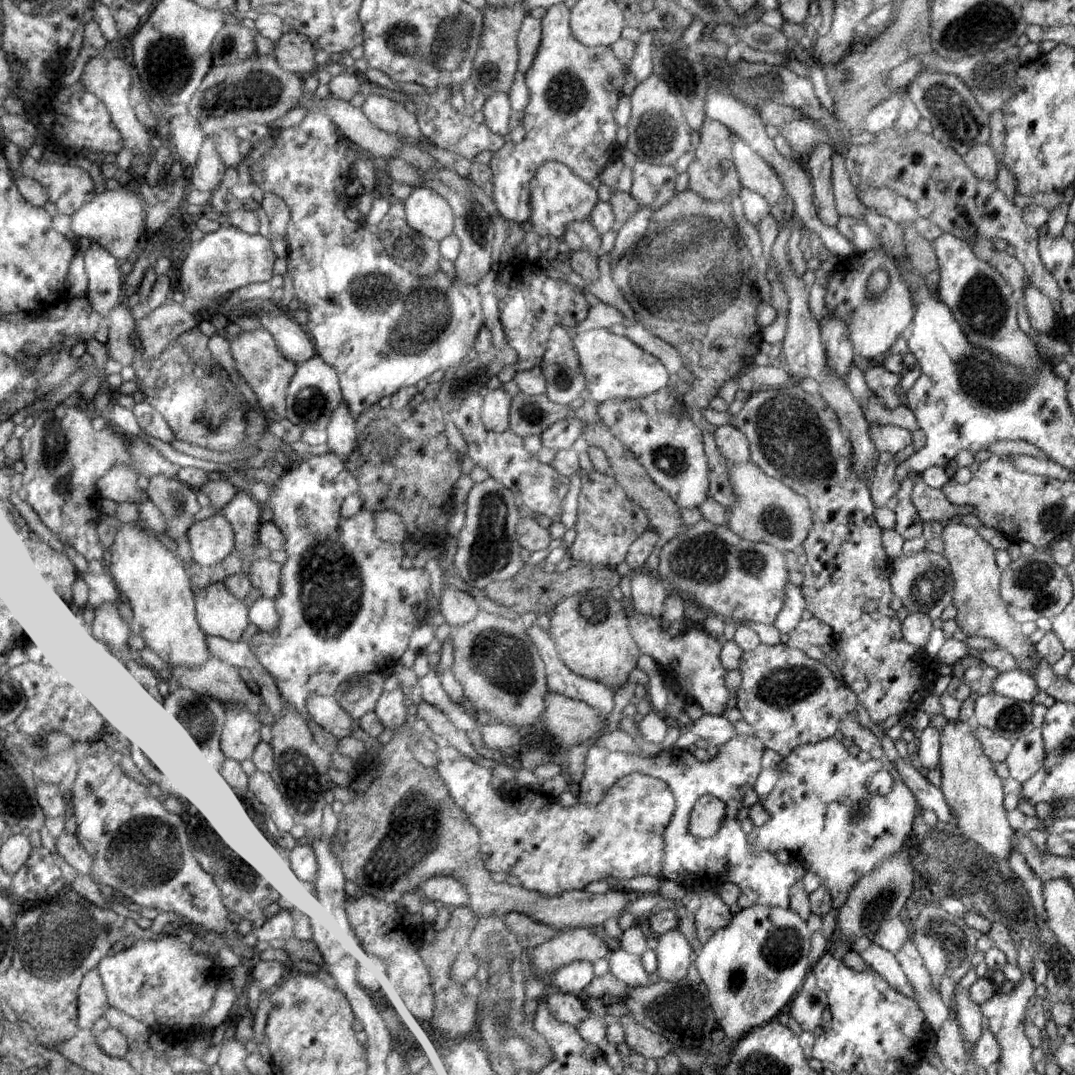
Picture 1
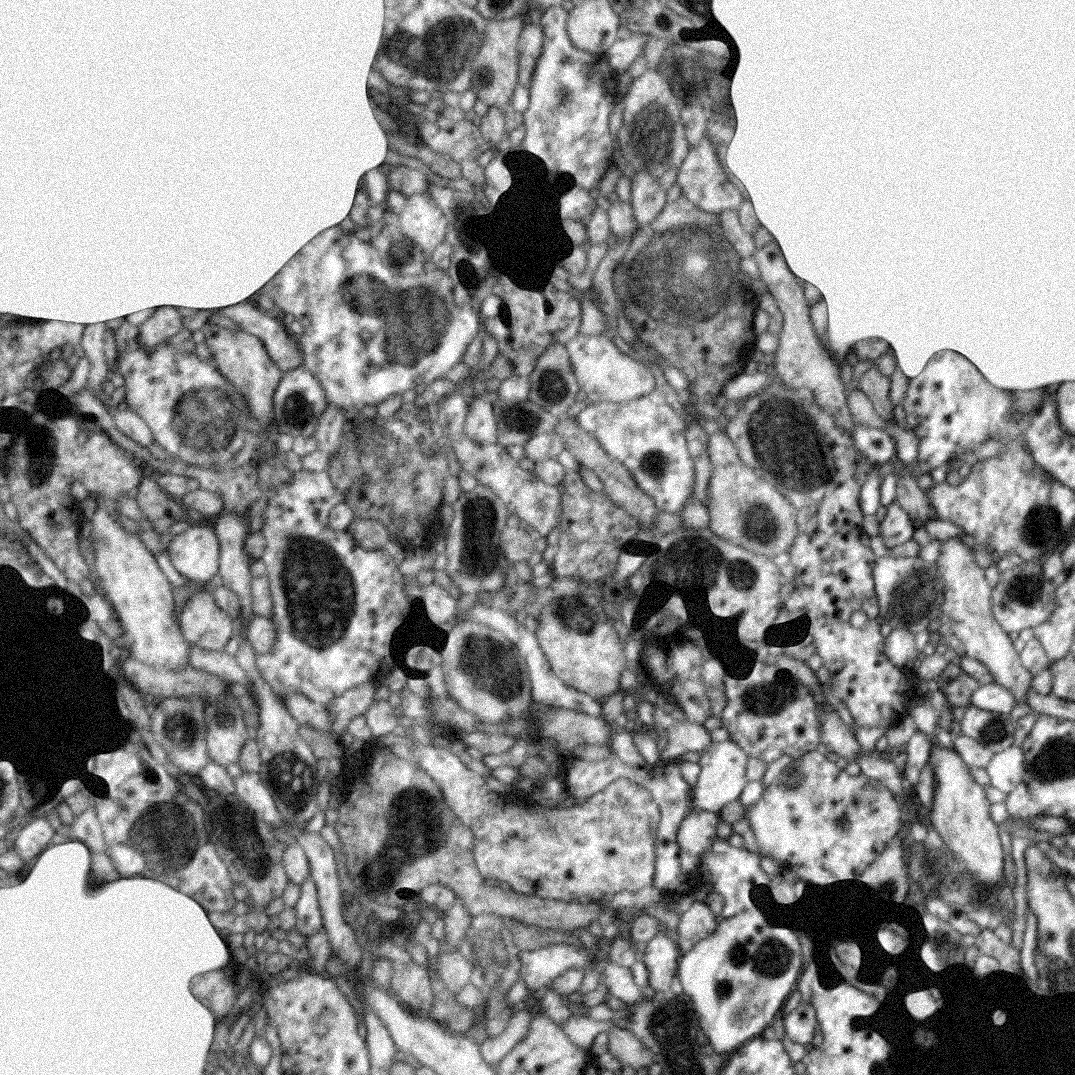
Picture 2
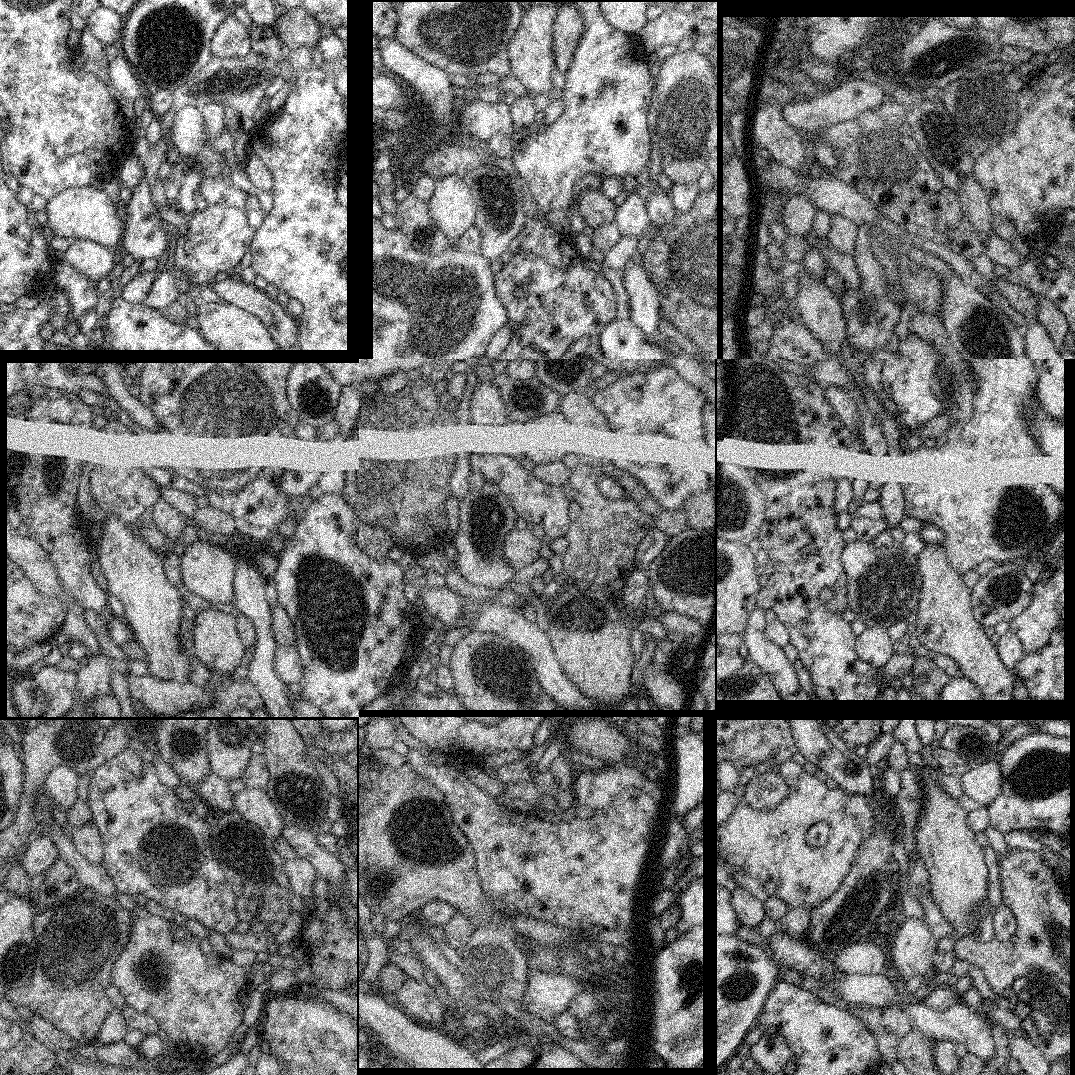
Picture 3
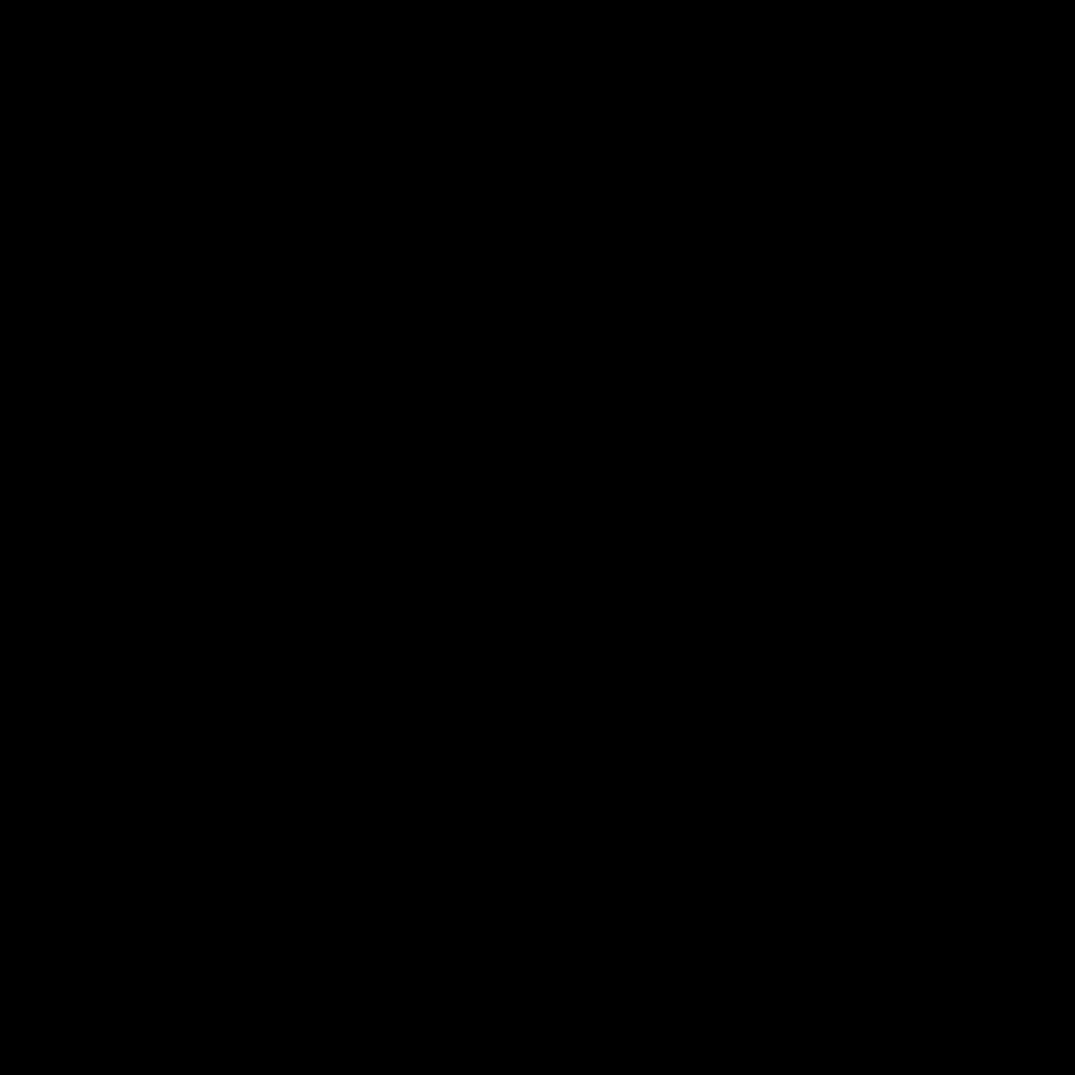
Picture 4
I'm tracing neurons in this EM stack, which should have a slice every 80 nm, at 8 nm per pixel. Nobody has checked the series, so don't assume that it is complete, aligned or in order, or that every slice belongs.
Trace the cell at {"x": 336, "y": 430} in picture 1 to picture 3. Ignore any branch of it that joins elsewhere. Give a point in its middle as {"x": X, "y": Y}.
{"x": 352, "y": 402}

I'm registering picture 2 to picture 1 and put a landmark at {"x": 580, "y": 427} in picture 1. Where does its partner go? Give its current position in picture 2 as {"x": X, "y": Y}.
{"x": 568, "y": 437}

